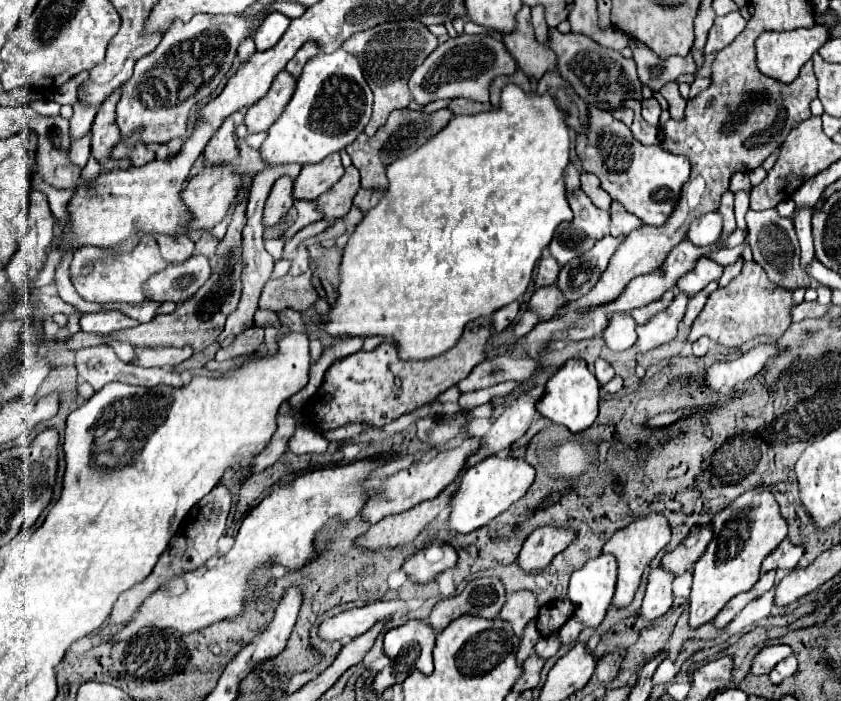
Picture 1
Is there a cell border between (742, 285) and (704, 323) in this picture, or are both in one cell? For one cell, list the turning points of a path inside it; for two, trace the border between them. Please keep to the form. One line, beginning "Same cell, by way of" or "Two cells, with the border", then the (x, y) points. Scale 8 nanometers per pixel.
Same cell, by way of (736, 301), (706, 325)

